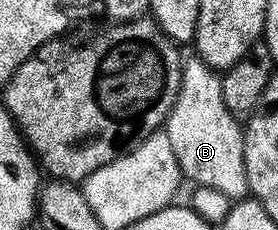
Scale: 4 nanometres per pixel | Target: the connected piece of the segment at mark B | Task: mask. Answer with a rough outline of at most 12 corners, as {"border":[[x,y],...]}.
{"border":[[198,56],[164,129],[181,175],[249,193],[241,123]]}

